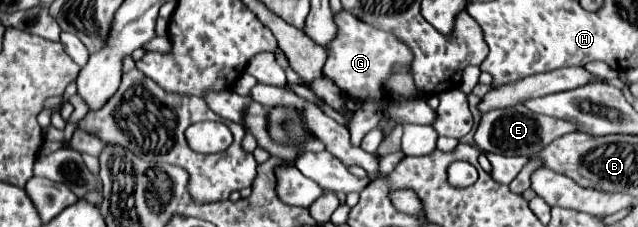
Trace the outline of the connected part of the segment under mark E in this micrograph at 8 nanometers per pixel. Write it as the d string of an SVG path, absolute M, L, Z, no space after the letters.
M513 105L513 107L493 109L489 113L483 113L483 117L477 125L477 131L475 131L475 143L483 153L499 153L499 155L507 155L507 157L515 157L515 155L531 157L531 155L539 153L543 147L547 147L551 141L555 141L567 133L575 133L575 131L577 131L575 123L533 113L525 105Z

